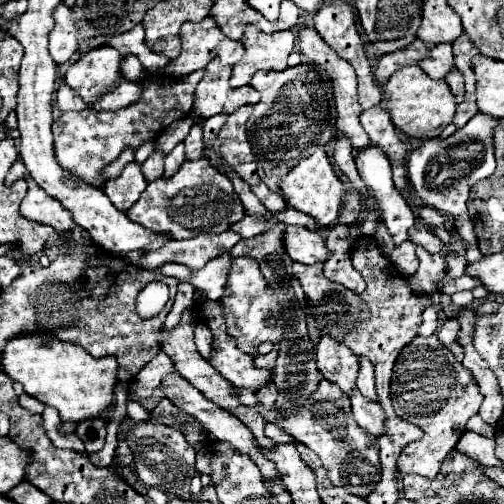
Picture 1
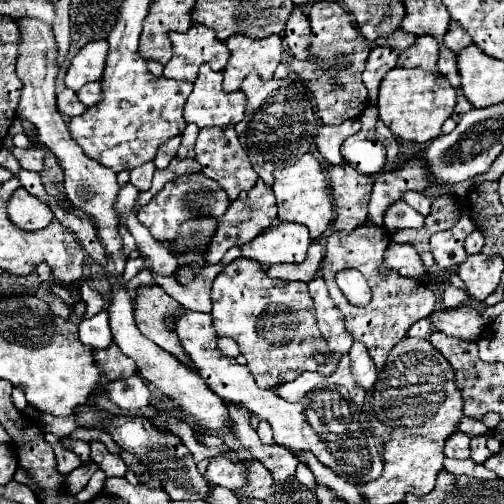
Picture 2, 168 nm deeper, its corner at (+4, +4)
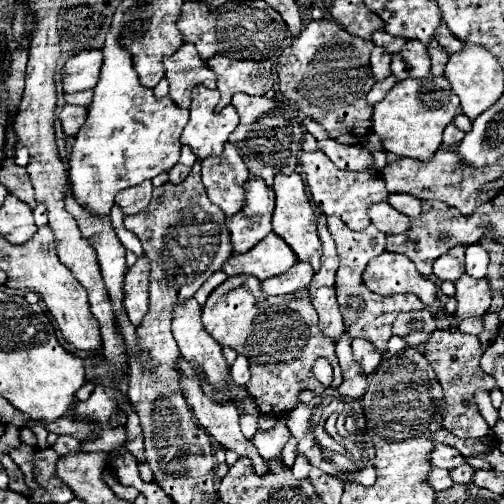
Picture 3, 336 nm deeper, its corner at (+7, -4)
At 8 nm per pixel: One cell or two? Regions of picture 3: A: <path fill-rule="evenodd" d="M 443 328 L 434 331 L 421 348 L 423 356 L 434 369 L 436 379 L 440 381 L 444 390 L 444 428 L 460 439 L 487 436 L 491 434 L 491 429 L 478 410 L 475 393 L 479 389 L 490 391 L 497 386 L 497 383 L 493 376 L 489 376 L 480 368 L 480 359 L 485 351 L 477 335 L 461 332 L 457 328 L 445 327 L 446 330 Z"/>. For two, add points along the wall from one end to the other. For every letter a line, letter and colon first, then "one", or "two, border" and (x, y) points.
A: one

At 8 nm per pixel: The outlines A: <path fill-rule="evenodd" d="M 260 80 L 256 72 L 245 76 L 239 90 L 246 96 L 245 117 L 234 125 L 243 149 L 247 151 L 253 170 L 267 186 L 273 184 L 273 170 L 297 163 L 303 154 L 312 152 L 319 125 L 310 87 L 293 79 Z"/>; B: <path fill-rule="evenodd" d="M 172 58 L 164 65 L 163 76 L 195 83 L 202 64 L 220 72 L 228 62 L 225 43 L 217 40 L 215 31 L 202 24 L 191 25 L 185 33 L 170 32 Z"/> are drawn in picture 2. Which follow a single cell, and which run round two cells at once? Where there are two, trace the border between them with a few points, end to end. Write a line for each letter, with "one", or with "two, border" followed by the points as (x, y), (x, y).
A: one
B: one

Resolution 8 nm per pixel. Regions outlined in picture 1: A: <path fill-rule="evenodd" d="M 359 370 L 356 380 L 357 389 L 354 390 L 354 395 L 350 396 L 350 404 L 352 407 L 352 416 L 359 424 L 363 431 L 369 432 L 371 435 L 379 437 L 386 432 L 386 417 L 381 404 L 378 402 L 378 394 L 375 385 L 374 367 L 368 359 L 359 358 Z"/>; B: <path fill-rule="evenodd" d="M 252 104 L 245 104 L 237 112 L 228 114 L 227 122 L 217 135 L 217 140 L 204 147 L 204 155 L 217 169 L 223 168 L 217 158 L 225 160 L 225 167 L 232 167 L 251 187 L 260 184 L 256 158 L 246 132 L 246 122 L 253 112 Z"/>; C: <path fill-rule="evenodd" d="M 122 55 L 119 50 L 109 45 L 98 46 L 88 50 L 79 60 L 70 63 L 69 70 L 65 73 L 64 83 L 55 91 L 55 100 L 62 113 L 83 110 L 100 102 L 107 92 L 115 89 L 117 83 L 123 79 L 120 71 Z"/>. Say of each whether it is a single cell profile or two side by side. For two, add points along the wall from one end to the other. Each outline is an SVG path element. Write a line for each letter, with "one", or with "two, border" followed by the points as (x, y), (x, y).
A: two, border (357, 388), (365, 398), (377, 401)
B: one
C: two, border (64, 83), (77, 94), (87, 106)

